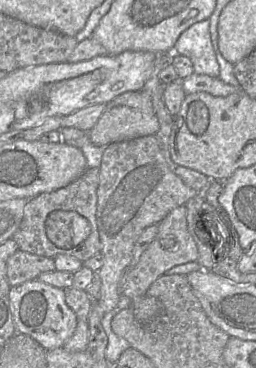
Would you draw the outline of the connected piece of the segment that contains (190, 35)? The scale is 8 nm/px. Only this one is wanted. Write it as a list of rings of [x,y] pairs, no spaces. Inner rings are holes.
[[[208,19],[194,23],[183,31],[172,54],[188,57],[195,74],[219,76],[220,67],[211,42]]]

